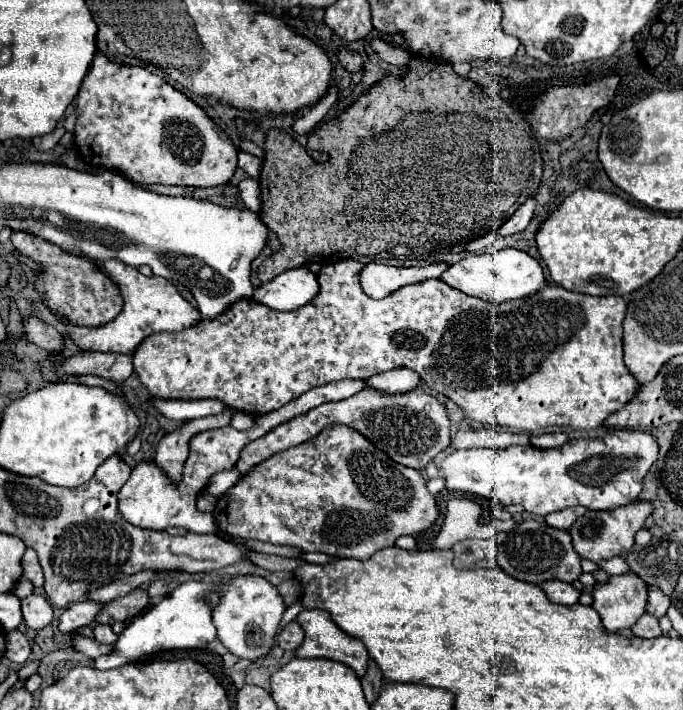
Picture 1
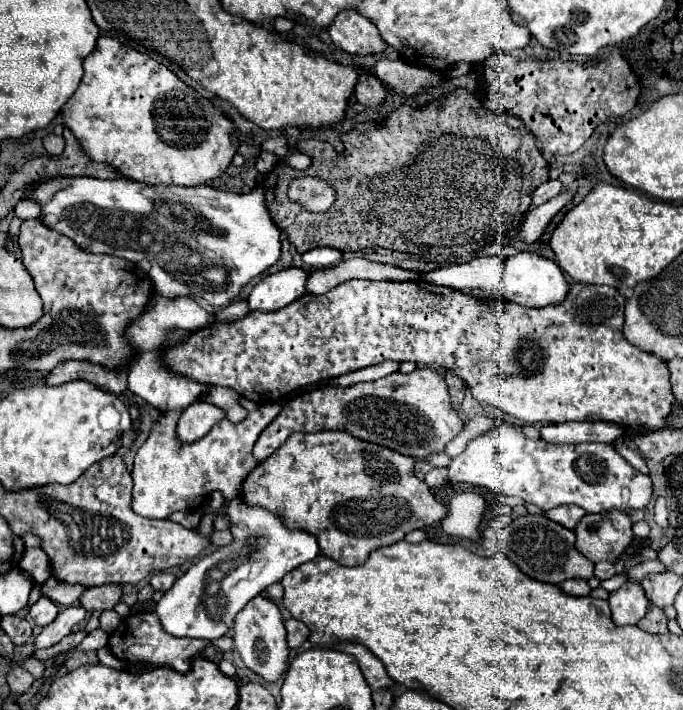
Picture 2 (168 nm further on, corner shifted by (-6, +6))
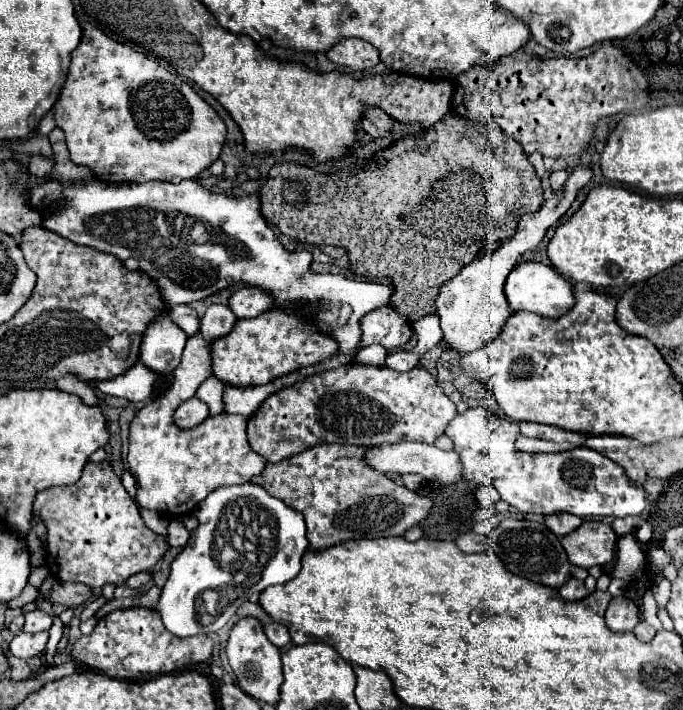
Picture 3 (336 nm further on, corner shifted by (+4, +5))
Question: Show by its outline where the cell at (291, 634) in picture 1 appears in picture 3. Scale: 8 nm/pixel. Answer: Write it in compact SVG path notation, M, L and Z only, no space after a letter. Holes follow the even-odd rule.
M270 623L270 625L264 627L264 631L266 631L268 639L270 639L278 649L282 649L282 647L286 647L286 645L290 643L288 627L284 627L282 623Z

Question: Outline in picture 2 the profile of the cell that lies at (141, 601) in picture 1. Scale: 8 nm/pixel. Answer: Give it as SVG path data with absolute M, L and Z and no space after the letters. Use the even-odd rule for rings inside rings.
M108 584L108 586L92 586L92 588L86 588L82 592L82 596L78 598L78 602L86 610L94 612L94 610L112 610L114 604L120 598L122 598L122 588Z

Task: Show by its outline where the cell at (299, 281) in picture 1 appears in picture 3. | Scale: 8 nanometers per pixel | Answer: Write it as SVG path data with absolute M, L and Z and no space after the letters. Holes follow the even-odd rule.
M242 287L230 297L230 309L238 319L256 317L274 307L274 295L260 287Z

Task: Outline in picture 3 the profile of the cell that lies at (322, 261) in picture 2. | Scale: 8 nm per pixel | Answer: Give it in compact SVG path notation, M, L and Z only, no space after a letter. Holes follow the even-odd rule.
M98 179L86 183L72 183L64 187L58 201L54 201L42 215L42 225L60 237L110 253L120 261L130 257L144 257L144 273L150 275L168 307L192 303L210 297L238 279L252 279L252 285L262 287L276 297L276 305L288 307L294 303L310 309L326 333L334 333L342 355L294 371L286 379L268 383L266 387L224 389L226 413L250 417L274 393L304 381L306 377L344 367L352 361L360 339L360 319L374 307L390 301L394 287L390 283L374 283L345 278L339 275L312 275L312 253L290 253L276 239L270 225L260 215L260 201L256 195L230 197L206 191L196 181L182 181L178 185L164 181L150 183L104 183Z

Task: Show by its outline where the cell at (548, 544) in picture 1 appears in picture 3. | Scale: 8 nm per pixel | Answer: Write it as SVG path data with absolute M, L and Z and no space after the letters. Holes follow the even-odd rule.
M526 519L500 521L490 533L490 553L498 555L498 559L506 565L506 569L510 569L514 575L548 585L552 589L558 589L568 579L584 581L588 577L586 569L568 563L568 557L564 547L560 545L560 539L544 523L536 523L536 521L526 521Z

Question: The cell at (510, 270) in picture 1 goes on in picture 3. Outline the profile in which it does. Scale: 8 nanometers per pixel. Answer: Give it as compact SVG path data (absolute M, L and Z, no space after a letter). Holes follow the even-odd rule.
M524 261L518 263L504 285L506 299L514 311L532 311L542 317L558 317L564 315L572 305L574 305L574 293L572 293L572 283L556 273L552 267L536 261Z

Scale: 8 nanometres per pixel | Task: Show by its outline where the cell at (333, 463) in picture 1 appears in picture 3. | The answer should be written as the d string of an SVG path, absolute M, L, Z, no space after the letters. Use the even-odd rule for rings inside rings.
M318 443L276 465L266 463L262 475L250 483L258 483L304 515L310 551L322 551L352 539L400 537L406 529L428 517L432 501L404 485L396 485L386 473L372 469L364 459L366 451L366 447L356 445ZM278 469L280 473L276 473Z

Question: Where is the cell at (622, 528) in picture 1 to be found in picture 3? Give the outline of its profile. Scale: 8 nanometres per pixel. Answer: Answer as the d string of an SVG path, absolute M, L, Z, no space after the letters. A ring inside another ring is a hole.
M584 521L576 531L562 537L562 547L568 553L570 563L590 569L612 561L618 535L604 521Z

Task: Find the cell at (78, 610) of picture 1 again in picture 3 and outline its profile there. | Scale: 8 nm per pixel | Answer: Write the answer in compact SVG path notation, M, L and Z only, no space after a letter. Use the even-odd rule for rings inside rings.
M22 631L10 641L10 651L20 659L30 659L34 655L40 655L46 649L46 641L48 641L48 631L32 633L32 635Z

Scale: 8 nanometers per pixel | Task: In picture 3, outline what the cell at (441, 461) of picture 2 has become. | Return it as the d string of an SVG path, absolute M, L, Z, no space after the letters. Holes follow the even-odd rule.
M394 443L394 445L382 445L382 447L370 447L366 453L366 461L370 461L370 467L384 471L384 473L420 473L430 481L440 483L454 483L460 479L460 461L454 451L442 451L436 445L428 443Z

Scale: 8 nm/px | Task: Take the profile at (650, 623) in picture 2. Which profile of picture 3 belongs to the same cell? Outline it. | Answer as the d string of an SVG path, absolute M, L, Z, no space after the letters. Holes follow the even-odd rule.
M640 621L640 623L636 625L636 629L634 629L634 635L636 635L640 641L650 641L650 639L656 635L656 631L654 631L654 627L650 627L648 623Z

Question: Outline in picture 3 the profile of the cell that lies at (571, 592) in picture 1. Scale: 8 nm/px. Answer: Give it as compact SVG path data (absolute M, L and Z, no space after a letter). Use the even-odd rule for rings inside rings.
M570 579L568 583L564 583L564 585L558 589L558 593L560 593L560 597L566 599L566 601L578 601L578 599L582 599L582 597L588 595L584 583L578 581L578 579Z

